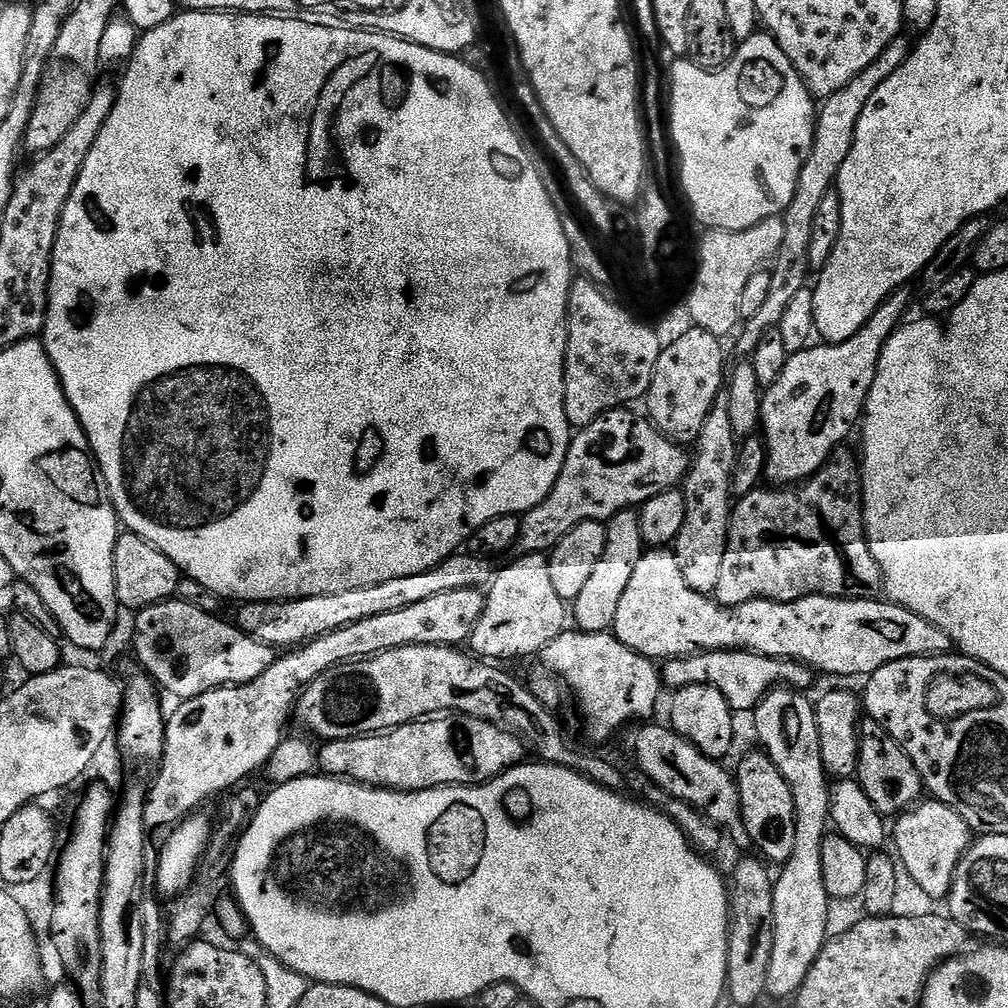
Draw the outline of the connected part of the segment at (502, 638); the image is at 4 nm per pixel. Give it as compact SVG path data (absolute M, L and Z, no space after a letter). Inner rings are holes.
M524 554L519 558L517 564L495 573L484 598L484 612L472 632L471 651L488 662L539 657L554 638L564 633L564 623L570 620L569 609L564 609L566 601L558 598L558 590L554 590L554 581L550 579L548 556Z

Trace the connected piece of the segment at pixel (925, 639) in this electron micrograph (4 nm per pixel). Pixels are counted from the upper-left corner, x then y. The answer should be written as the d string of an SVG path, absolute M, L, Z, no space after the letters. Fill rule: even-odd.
M672 550L645 551L626 585L626 594L622 594L614 635L627 648L653 662L676 660L679 656L693 656L696 652L753 652L775 660L795 660L828 676L861 678L871 676L890 662L915 656L947 656L954 648L946 630L938 630L938 626L926 622L926 618L908 608L880 598L850 600L843 596L807 596L793 604L777 600L751 600L737 608L724 608L712 596L703 596L686 586L686 578L682 578L678 558Z

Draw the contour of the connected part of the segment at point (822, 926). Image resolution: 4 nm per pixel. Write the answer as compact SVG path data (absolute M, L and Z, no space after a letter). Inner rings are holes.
M787 686L777 687L775 690L768 693L764 697L764 701L758 705L754 710L754 717L756 716L756 732L760 735L760 740L763 751L772 759L774 766L778 766L778 770L782 774L782 778L786 778L786 782L790 786L790 790L794 794L794 814L796 821L794 822L794 854L790 854L790 858L779 869L779 874L775 877L773 886L773 900L774 900L774 948L770 957L769 973L766 977L767 995L773 996L776 1000L784 1000L795 997L800 991L800 987L806 982L806 974L810 974L810 970L814 966L814 962L818 958L818 954L824 949L826 941L829 939L830 931L828 932L828 896L830 900L830 884L824 879L824 842L830 832L830 802L832 801L832 793L830 791L830 777L828 771L824 769L822 762L822 746L818 742L818 722L816 721L816 705L810 699L807 700L805 693L800 690L793 690Z

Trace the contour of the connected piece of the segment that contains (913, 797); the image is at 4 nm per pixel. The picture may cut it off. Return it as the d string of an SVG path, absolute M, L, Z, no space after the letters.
M867 718L860 722L860 761L856 776L862 790L866 790L866 798L874 802L874 810L878 810L885 818L909 811L921 803L926 792L914 762L910 762L902 746L898 746L898 742L894 742L894 738L890 738L887 732L882 730L882 726L878 726L878 722Z

